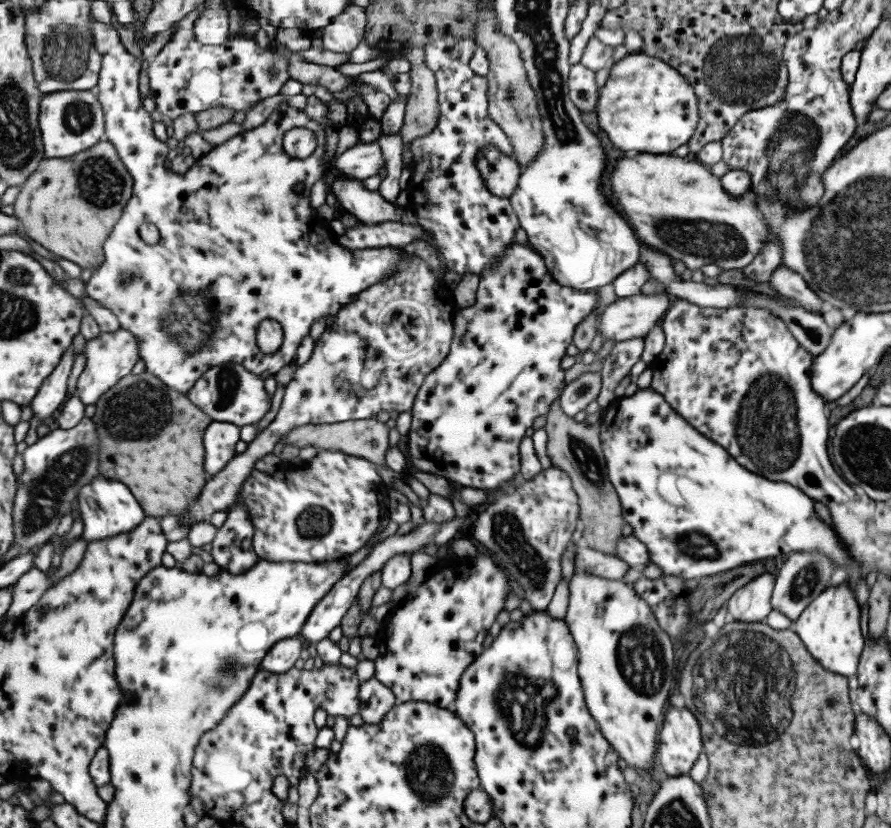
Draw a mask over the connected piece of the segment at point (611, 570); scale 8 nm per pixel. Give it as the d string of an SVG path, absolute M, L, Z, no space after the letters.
M576 546L573 557L574 570L576 572L593 573L594 575L608 578L609 580L621 580L627 572L628 564L615 555L608 555L601 551Z

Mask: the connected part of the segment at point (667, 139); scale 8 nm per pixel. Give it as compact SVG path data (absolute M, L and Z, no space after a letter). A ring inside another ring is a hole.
M641 52L629 53L612 62L605 83L598 88L594 112L607 140L623 152L633 150L649 154L673 154L676 148L689 142L698 121L696 96L683 75L666 62Z

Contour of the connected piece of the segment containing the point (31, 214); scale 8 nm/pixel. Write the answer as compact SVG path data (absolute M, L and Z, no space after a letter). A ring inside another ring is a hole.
M106 141L75 158L41 160L37 171L20 188L12 204L13 215L30 240L82 269L97 270L105 263L104 246L111 228L134 196L134 188L134 176L114 144Z

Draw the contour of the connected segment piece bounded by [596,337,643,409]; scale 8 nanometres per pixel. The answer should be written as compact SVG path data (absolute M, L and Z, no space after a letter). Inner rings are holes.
M643 337L630 338L616 342L604 358L600 369L600 391L596 396L599 408L605 409L614 401L613 389L627 374L629 369L640 359L643 350Z

